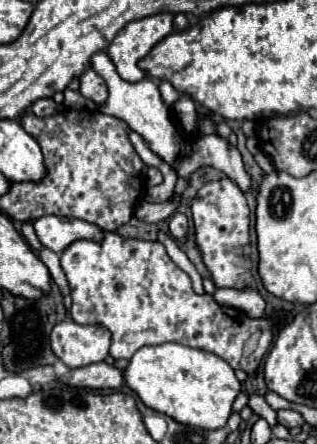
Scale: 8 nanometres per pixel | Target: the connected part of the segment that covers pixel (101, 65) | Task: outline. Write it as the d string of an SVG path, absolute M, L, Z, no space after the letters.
M105 51L101 53L95 53L95 57L91 57L91 69L95 69L107 83L109 87L109 99L107 99L107 105L99 105L99 111L101 113L107 113L107 115L113 115L117 119L123 119L133 131L137 131L145 143L149 145L149 149L159 155L165 163L169 163L171 167L175 167L179 161L181 161L181 153L183 153L183 139L177 135L177 129L173 127L171 119L169 119L169 107L163 103L161 95L159 95L159 89L157 89L157 83L153 81L139 81L139 83L129 83L129 81L123 81L117 71L115 71L115 65L111 63L111 59L107 57Z

